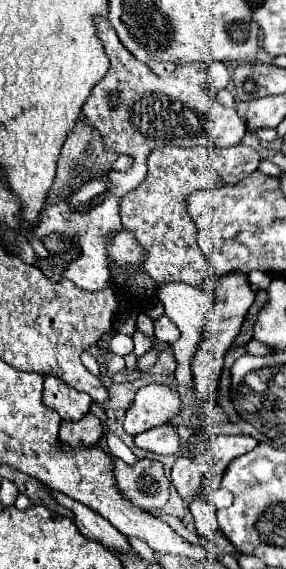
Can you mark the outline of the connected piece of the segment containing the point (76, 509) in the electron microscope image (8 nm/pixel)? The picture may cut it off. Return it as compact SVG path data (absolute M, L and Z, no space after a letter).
M47 489L47 491L53 495L55 501L61 501L63 507L73 511L73 515L75 515L73 521L83 535L87 535L87 537L91 535L91 537L95 537L95 541L99 539L99 543L105 545L111 551L131 551L127 537L123 533L119 533L105 517L101 517L93 509L85 507L83 503L67 497L65 493L59 493L59 491L53 491L53 489Z

